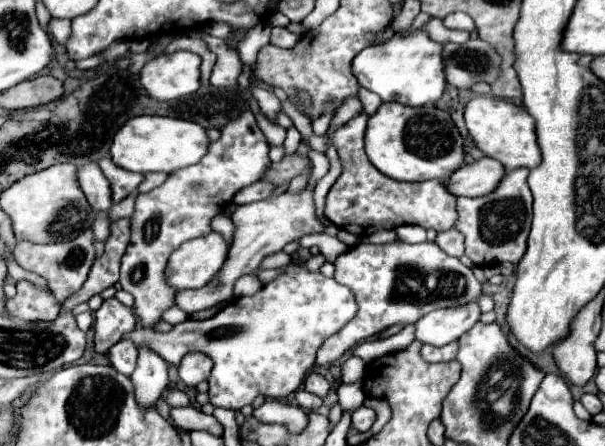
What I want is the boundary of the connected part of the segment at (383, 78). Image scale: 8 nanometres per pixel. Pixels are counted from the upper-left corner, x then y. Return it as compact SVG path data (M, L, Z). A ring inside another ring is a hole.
M418 29L408 35L394 33L386 43L366 47L352 61L354 75L362 87L376 93L382 101L398 101L408 107L422 107L436 103L446 89L442 43L428 37L426 31Z

